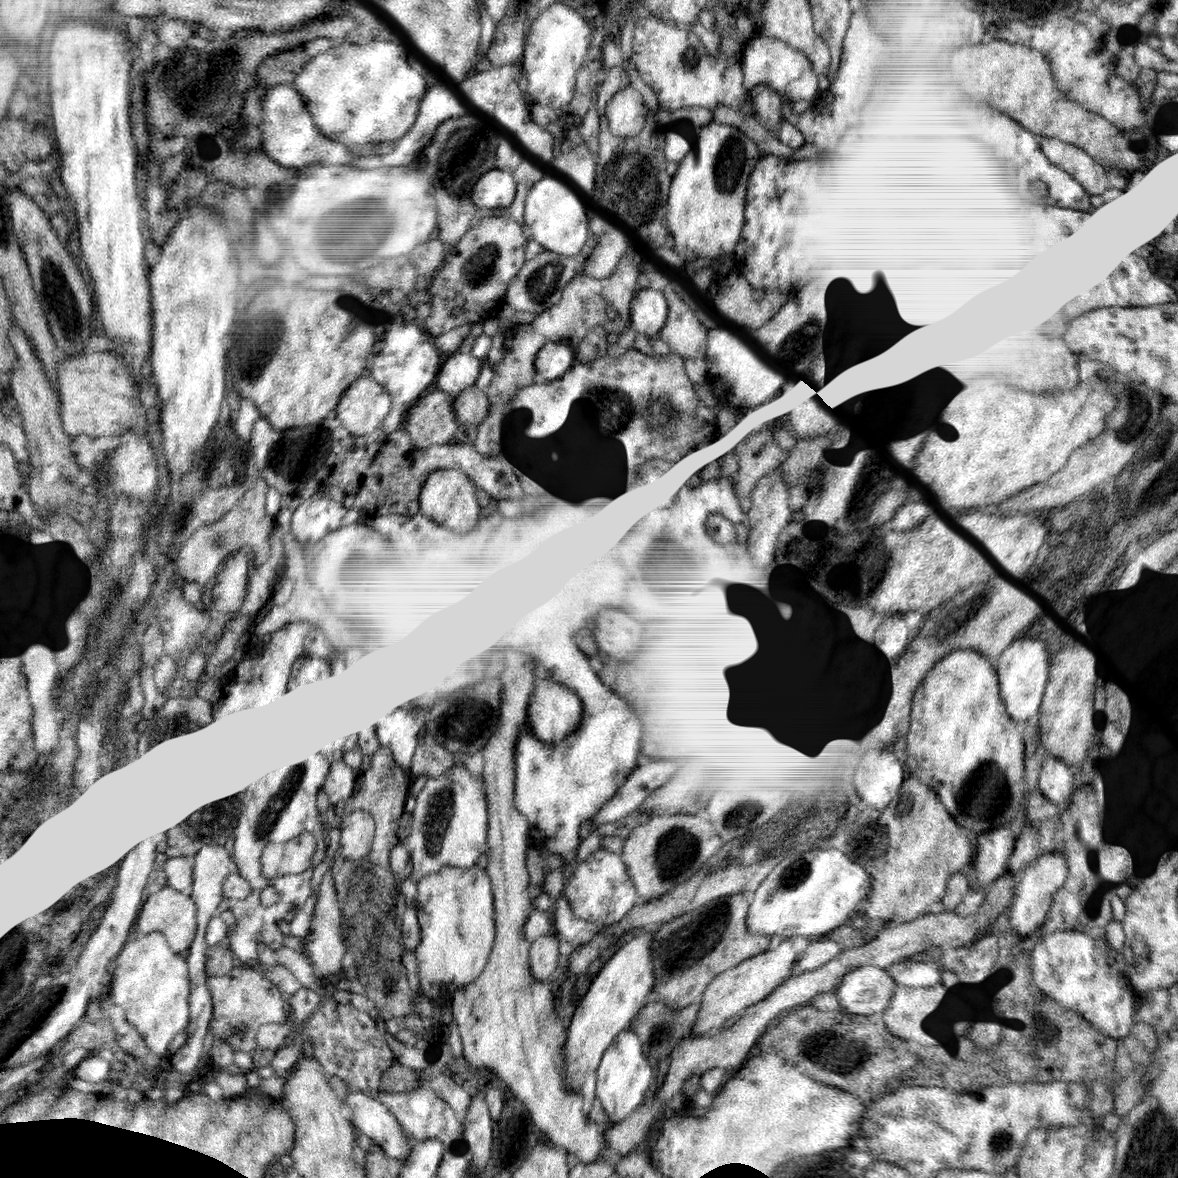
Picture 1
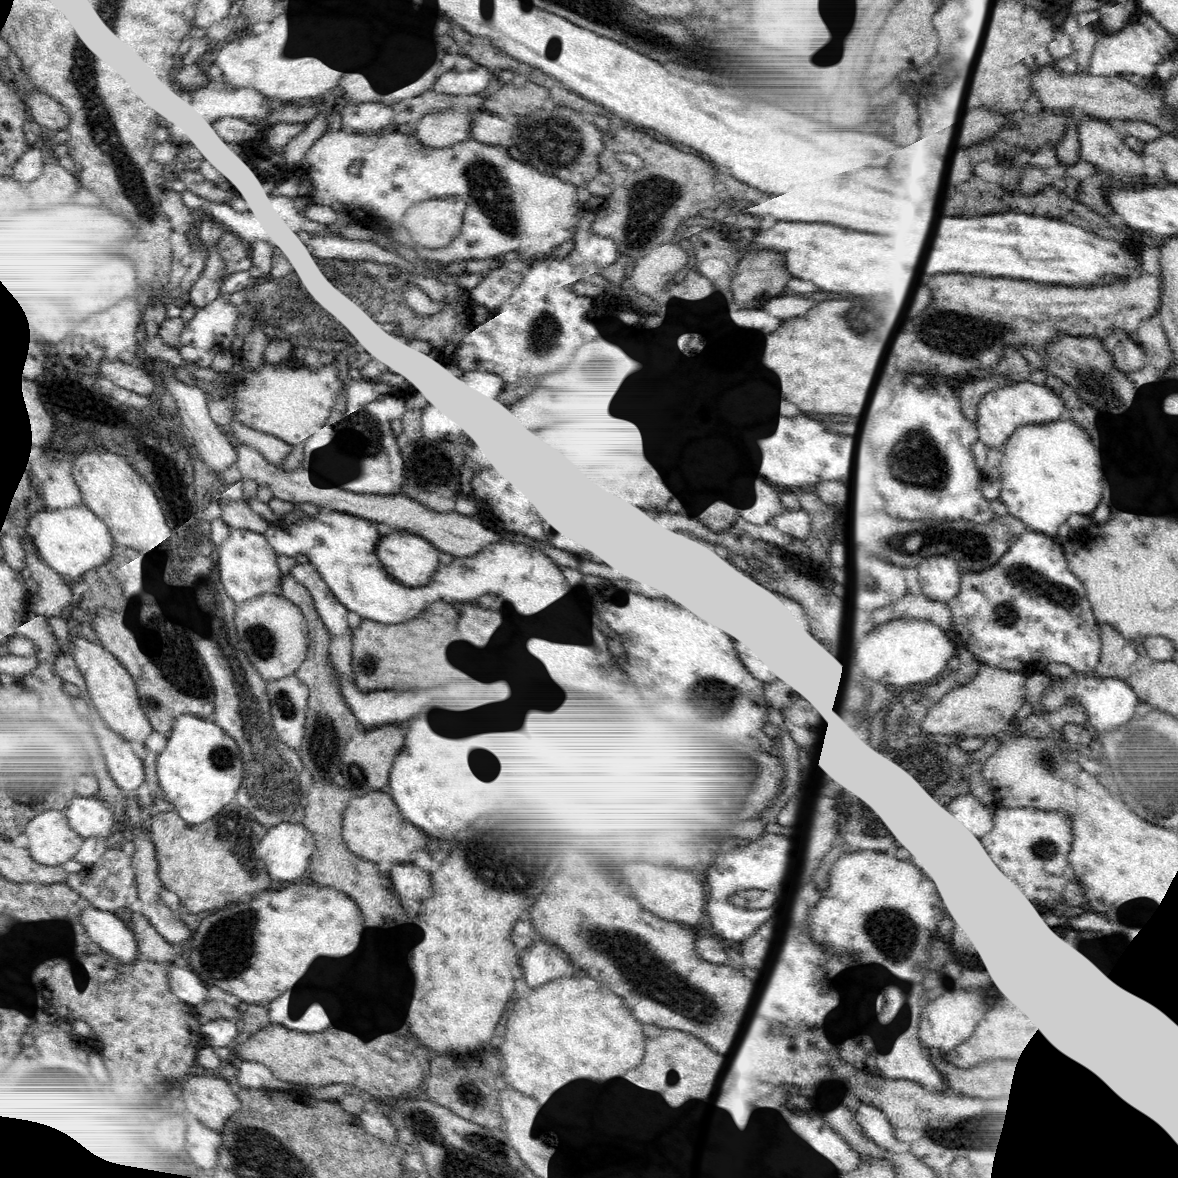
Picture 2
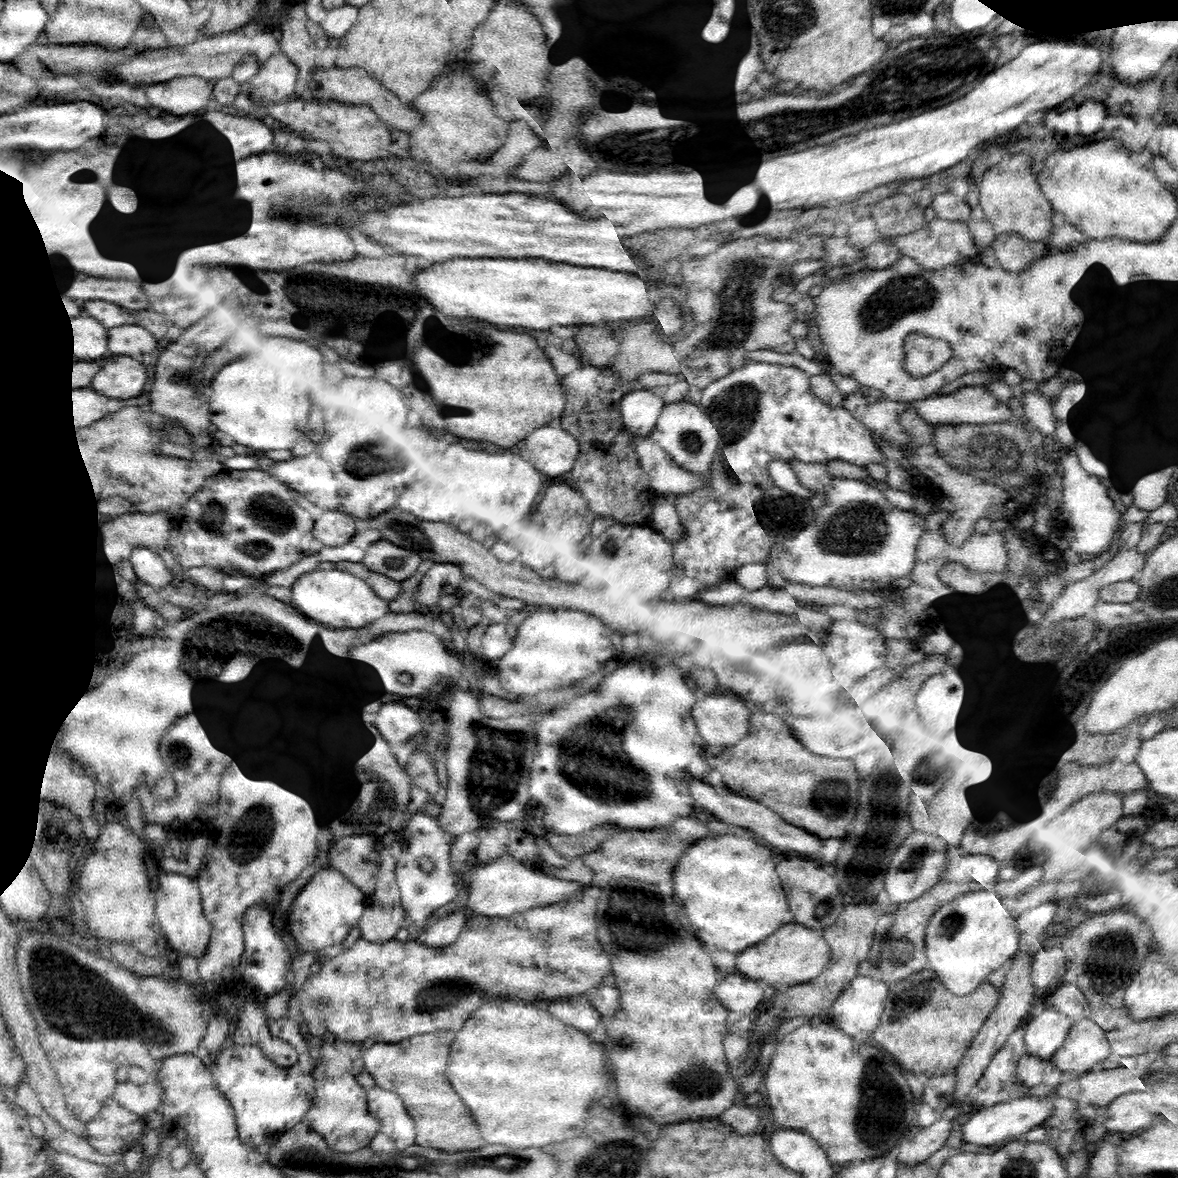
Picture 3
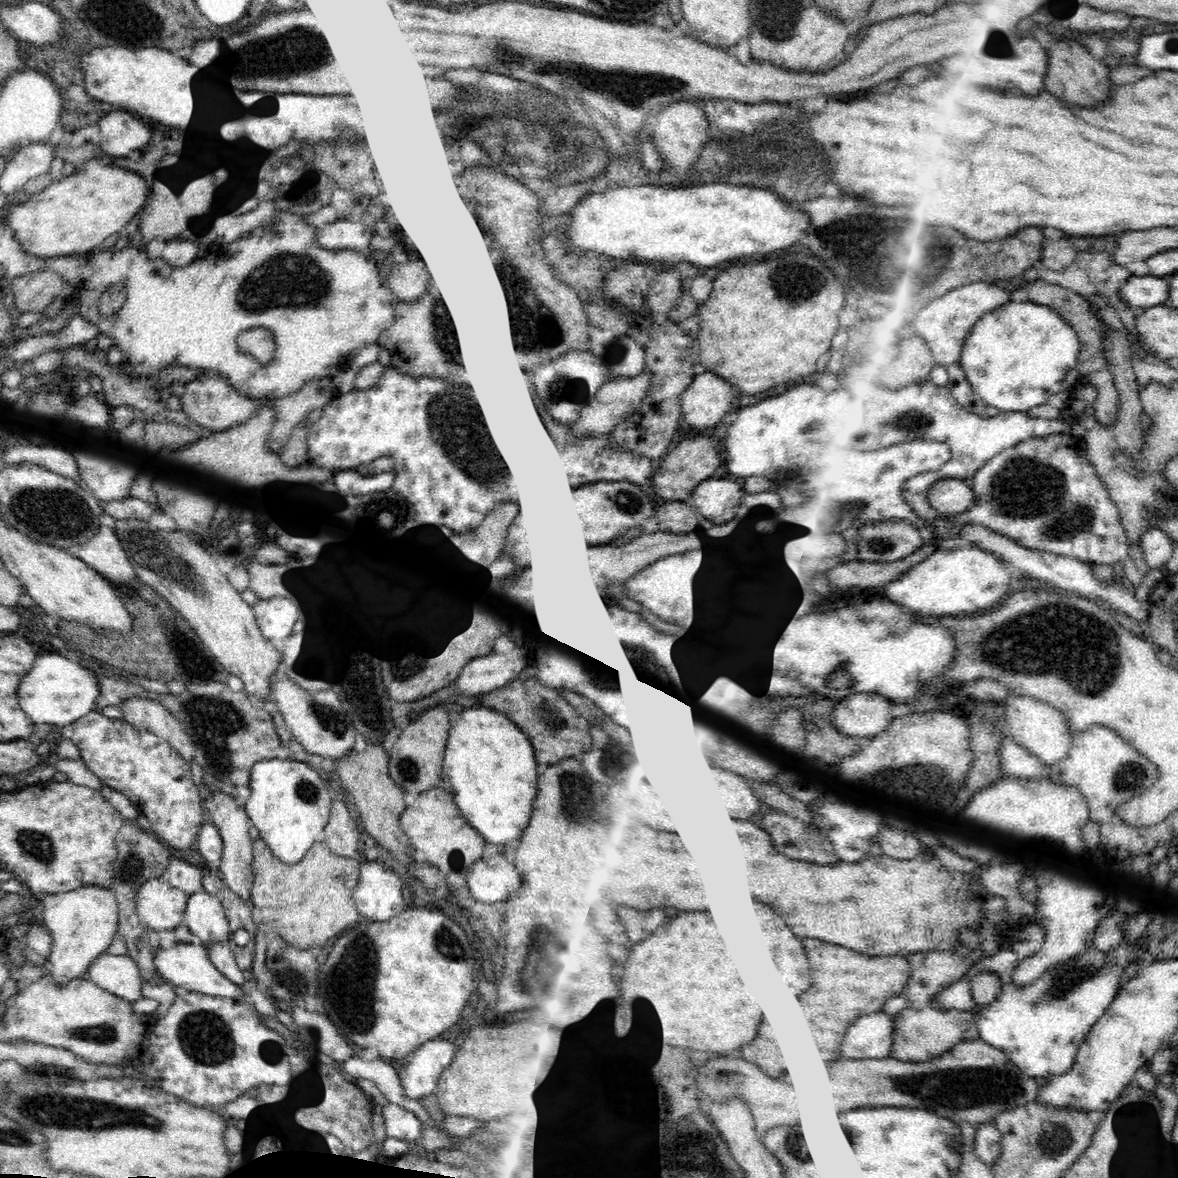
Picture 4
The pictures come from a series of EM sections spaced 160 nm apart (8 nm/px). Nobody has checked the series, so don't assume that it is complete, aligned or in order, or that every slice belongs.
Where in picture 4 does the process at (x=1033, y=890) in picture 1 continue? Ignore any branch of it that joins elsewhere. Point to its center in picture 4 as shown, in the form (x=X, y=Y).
(x=187, y=966)

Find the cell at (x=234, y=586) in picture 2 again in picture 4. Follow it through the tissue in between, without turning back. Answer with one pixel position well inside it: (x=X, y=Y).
(x=274, y=617)

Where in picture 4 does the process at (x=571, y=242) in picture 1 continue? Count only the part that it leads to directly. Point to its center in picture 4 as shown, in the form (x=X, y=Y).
(x=963, y=581)

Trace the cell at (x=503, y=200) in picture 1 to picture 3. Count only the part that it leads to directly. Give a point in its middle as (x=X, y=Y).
(x=333, y=529)

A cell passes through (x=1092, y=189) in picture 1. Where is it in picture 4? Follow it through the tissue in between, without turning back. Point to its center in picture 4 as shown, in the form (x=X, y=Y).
(x=1038, y=1142)

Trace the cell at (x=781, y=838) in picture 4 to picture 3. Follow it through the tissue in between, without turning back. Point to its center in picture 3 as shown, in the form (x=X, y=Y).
(x=449, y=928)

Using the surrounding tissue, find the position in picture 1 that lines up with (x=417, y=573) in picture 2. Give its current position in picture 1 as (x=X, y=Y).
(x=568, y=705)

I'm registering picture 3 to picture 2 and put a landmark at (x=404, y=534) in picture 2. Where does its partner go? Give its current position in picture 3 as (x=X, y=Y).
(x=804, y=650)

